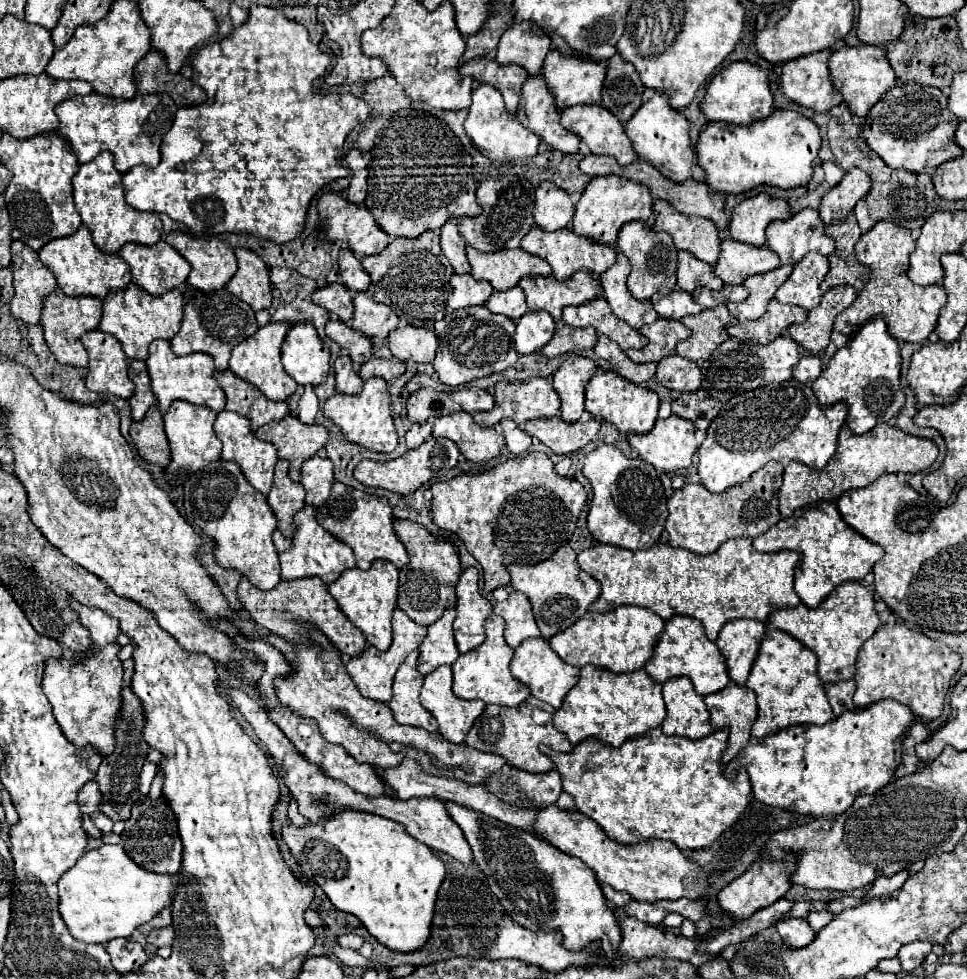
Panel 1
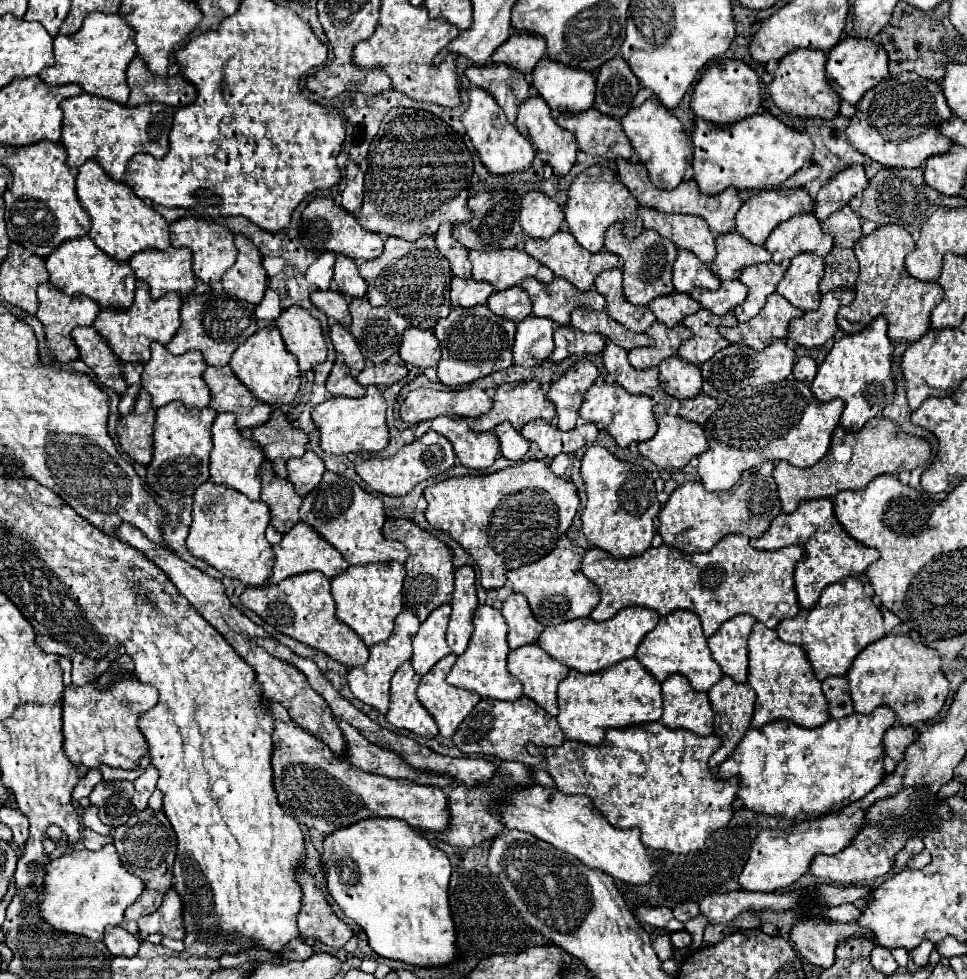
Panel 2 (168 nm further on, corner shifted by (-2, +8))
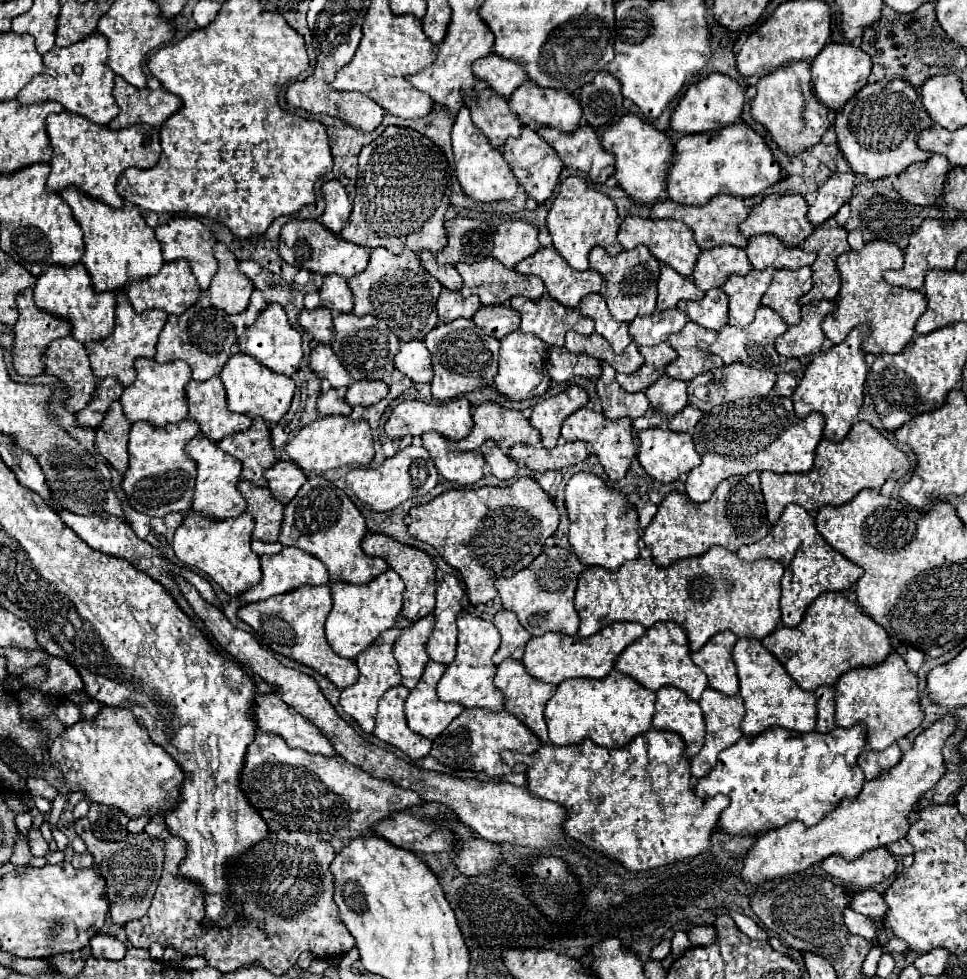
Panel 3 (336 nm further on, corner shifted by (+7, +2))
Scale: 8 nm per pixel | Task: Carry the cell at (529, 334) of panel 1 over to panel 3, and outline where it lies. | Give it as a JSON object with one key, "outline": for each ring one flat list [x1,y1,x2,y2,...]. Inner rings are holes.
{"outline":[[520,330,508,334,506,338,500,340,500,360,498,360,500,366,494,378,494,388,510,400,526,400,544,394,550,386,550,376,544,372,546,358,548,346,538,336,522,334]]}

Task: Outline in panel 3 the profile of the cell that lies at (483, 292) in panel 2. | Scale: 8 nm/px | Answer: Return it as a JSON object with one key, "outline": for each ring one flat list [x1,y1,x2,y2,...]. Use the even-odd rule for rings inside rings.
{"outline":[[443,288,436,302,438,320,440,322,452,322,456,318,472,318,480,306,482,304,474,296,462,298,460,292]]}

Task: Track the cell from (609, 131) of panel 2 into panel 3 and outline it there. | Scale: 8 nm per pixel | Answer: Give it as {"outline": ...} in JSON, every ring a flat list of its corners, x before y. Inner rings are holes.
{"outline":[[590,124,580,126,572,134,562,134,554,128,540,128,538,134,558,152,564,166,588,172,594,184,604,184,614,174,614,154,602,150,600,138]]}

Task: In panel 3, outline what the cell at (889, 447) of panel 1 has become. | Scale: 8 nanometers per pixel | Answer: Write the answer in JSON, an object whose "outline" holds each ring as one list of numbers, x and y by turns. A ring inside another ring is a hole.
{"outline":[[856,422,842,442,830,442,826,438,820,440,816,448,816,462,810,472,804,474,760,472,768,522,776,524,782,510,790,502,800,504,808,512,816,512,826,504,840,506,850,502,864,488,880,490,886,480,900,480,908,470,910,462,902,450,898,450,888,438,884,438,882,432,876,430,872,424]]}

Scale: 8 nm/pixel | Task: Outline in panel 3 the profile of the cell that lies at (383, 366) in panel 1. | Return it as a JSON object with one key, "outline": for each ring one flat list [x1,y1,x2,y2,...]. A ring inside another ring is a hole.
{"outline":[[358,380,352,382,344,394,344,400,350,406,362,404,362,406,372,406,386,398,388,394,388,384,382,380]]}

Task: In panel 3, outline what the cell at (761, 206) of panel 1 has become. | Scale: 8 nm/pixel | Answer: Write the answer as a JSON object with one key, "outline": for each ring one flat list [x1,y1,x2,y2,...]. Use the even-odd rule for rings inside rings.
{"outline":[[802,194,766,196,750,210,748,218,740,226,740,234,744,238,776,234,788,246,798,246,814,230,814,224,806,218,806,210,808,204]]}

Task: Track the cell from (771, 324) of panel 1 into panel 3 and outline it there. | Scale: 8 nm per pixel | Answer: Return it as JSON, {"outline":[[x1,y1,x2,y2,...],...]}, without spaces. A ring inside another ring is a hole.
{"outline":[[760,306,756,310,756,318,750,326,738,328,738,326,724,326,718,332,718,340,708,348,712,354,718,354,724,364,732,362,744,362,754,368,772,368,778,364,778,352,774,350,774,340,788,328,788,324,770,308]]}

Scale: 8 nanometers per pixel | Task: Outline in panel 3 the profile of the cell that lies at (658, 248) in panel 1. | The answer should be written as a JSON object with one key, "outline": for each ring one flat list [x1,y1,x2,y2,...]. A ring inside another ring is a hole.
{"outline":[[594,246,590,252,590,268,598,270,604,276,606,288,602,290,602,294,610,314,616,320,632,322,638,314,652,314,656,310,656,284,660,274,660,262,650,254,650,250,646,250,646,246,622,250,618,256,610,256,606,254,606,250,602,250,602,246]]}

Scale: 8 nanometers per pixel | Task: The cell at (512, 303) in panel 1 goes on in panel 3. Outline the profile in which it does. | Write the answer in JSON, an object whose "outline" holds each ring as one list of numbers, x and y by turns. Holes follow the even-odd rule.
{"outline":[[498,304,498,306,482,306,474,318,472,318,482,330,486,330,486,334,494,336,494,338,502,338,510,332,516,332,520,326,520,318,518,318,518,310,514,310,508,304]]}

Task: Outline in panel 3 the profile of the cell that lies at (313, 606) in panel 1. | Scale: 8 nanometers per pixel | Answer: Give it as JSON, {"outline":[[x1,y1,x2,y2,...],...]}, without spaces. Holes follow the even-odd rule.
{"outline":[[300,586,290,594,278,594,266,602,250,602,238,610,238,618,250,624,256,634,278,654,284,654,300,664,306,664,334,682,340,690,354,684,358,678,358,666,354,660,340,658,324,636,324,620,332,610,330,586]]}

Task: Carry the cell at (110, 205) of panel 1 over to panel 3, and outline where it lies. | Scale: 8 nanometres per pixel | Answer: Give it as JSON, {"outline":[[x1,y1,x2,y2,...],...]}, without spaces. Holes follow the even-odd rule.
{"outline":[[76,186,62,190,62,198,68,202,76,222,84,230,86,250,82,262,92,276,96,292,120,290,128,280,142,280,162,268,164,258,160,244,156,242,154,230,142,220,138,208,114,210,112,206,106,206,104,202,82,194,82,190,78,190]]}

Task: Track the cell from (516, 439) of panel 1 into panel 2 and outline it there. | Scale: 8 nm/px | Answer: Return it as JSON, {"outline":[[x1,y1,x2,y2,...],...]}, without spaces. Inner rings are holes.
{"outline":[[503,422,495,428,495,436,499,438,499,450,501,456,511,460,511,462,521,462,523,456,529,450,529,442,523,440,523,436,519,432,515,432,515,428,511,428,511,424]]}

